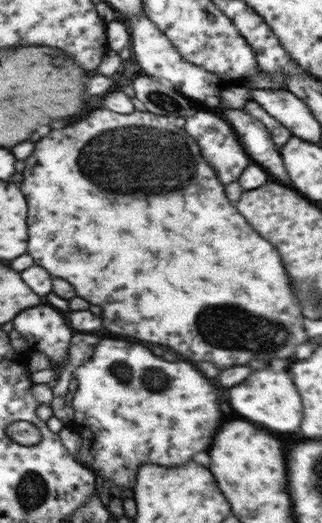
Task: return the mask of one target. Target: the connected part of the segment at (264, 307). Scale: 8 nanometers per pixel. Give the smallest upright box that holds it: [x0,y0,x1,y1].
[20,108,306,368]

